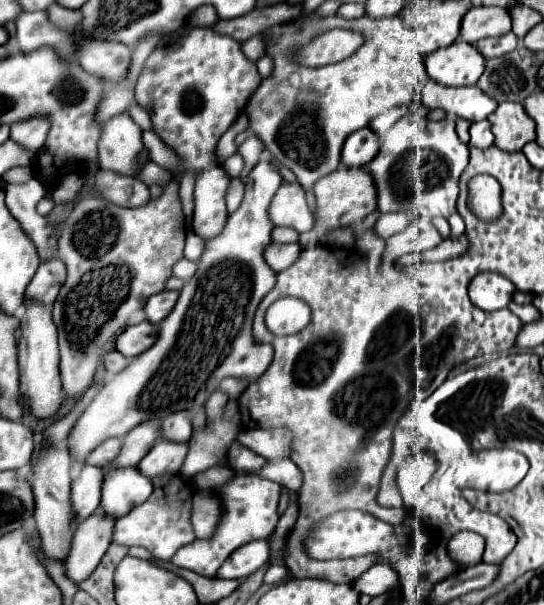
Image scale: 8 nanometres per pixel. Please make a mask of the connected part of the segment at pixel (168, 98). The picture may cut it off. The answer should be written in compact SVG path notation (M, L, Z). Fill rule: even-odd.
M187 29L181 35L171 35L169 41L159 45L147 59L137 87L135 87L135 101L149 111L153 133L169 147L173 153L183 161L177 171L173 171L175 177L191 171L195 173L195 211L193 211L193 231L207 239L217 237L225 223L227 223L227 207L225 207L225 193L229 187L231 177L223 171L223 167L217 163L215 147L221 135L235 123L239 113L245 109L251 93L259 87L261 75L257 73L257 67L253 61L249 61L243 51L241 43L217 33L215 29Z

